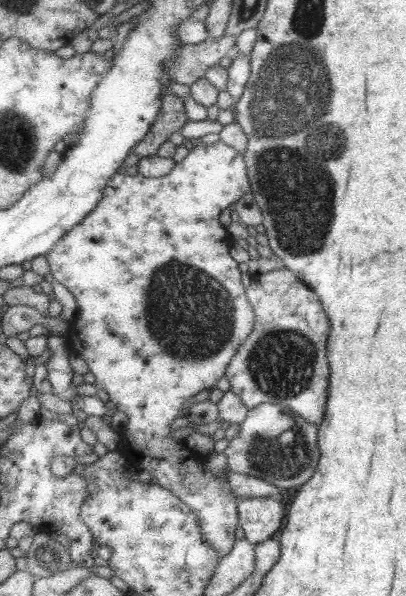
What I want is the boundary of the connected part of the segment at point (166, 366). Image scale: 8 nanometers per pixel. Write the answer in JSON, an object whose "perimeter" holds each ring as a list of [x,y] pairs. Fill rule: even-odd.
{"perimeter":[[[221,140],[213,144],[199,143],[183,161],[177,163],[177,167],[167,177],[149,178],[142,174],[127,175],[124,172],[119,172],[110,182],[101,205],[80,226],[70,231],[69,235],[57,245],[56,249],[47,255],[52,265],[52,275],[73,290],[73,294],[80,304],[79,315],[73,325],[72,335],[69,337],[75,354],[88,362],[90,371],[96,376],[96,384],[106,390],[117,408],[129,417],[129,422],[123,429],[124,446],[121,448],[122,453],[129,459],[129,466],[139,471],[150,471],[155,475],[153,482],[174,491],[180,496],[181,500],[191,506],[193,511],[196,511],[197,515],[200,516],[201,531],[204,532],[204,538],[216,548],[221,558],[229,555],[236,543],[235,529],[240,525],[238,512],[240,498],[233,492],[226,473],[221,476],[213,475],[203,464],[203,460],[200,459],[202,455],[191,451],[184,442],[170,439],[169,431],[171,431],[171,423],[177,417],[181,417],[179,411],[183,404],[203,389],[212,388],[225,375],[225,369],[229,368],[233,355],[237,353],[241,343],[253,331],[255,315],[253,315],[252,306],[247,299],[246,288],[241,282],[241,271],[237,267],[237,261],[229,253],[229,243],[232,239],[223,239],[223,237],[227,237],[227,231],[219,223],[221,211],[227,209],[227,205],[239,201],[245,193],[249,192],[251,192],[251,182],[249,182],[244,155],[240,151]]]}

